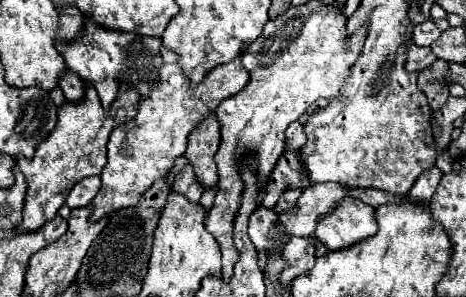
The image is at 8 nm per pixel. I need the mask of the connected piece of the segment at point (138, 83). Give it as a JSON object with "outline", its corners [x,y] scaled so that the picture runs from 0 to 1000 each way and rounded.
{"outline":[[[182,64],[182,118],[161,131],[161,145],[131,145],[131,185],[144,212],[144,232],[161,239],[178,273],[195,273],[217,327],[221,360],[234,367],[255,313],[255,273],[273,273],[277,293],[303,313],[303,327],[341,293],[341,226],[350,219],[341,158],[345,131],[337,125],[277,118],[268,104],[225,104],[225,91],[208,91],[200,64]]]}

